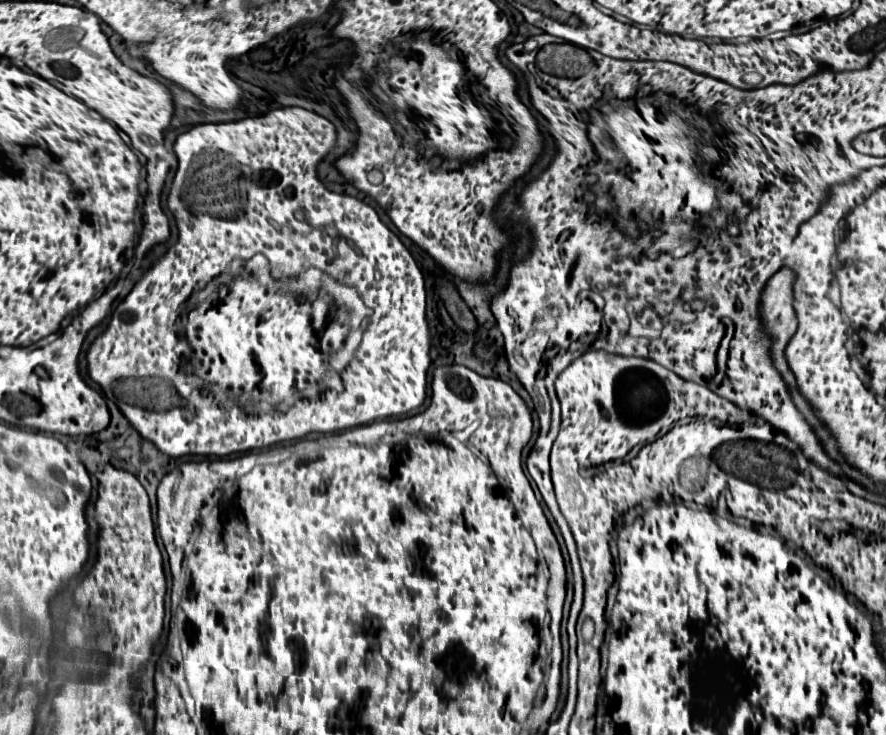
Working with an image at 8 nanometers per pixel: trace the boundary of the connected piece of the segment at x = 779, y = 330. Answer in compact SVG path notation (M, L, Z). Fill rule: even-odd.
M782 268L780 272L776 272L776 276L772 276L772 280L768 280L762 292L762 316L768 328L772 328L772 336L776 340L772 352L784 352L798 328L798 318L794 310L794 290L792 290L794 280L796 280L796 272L792 268Z

